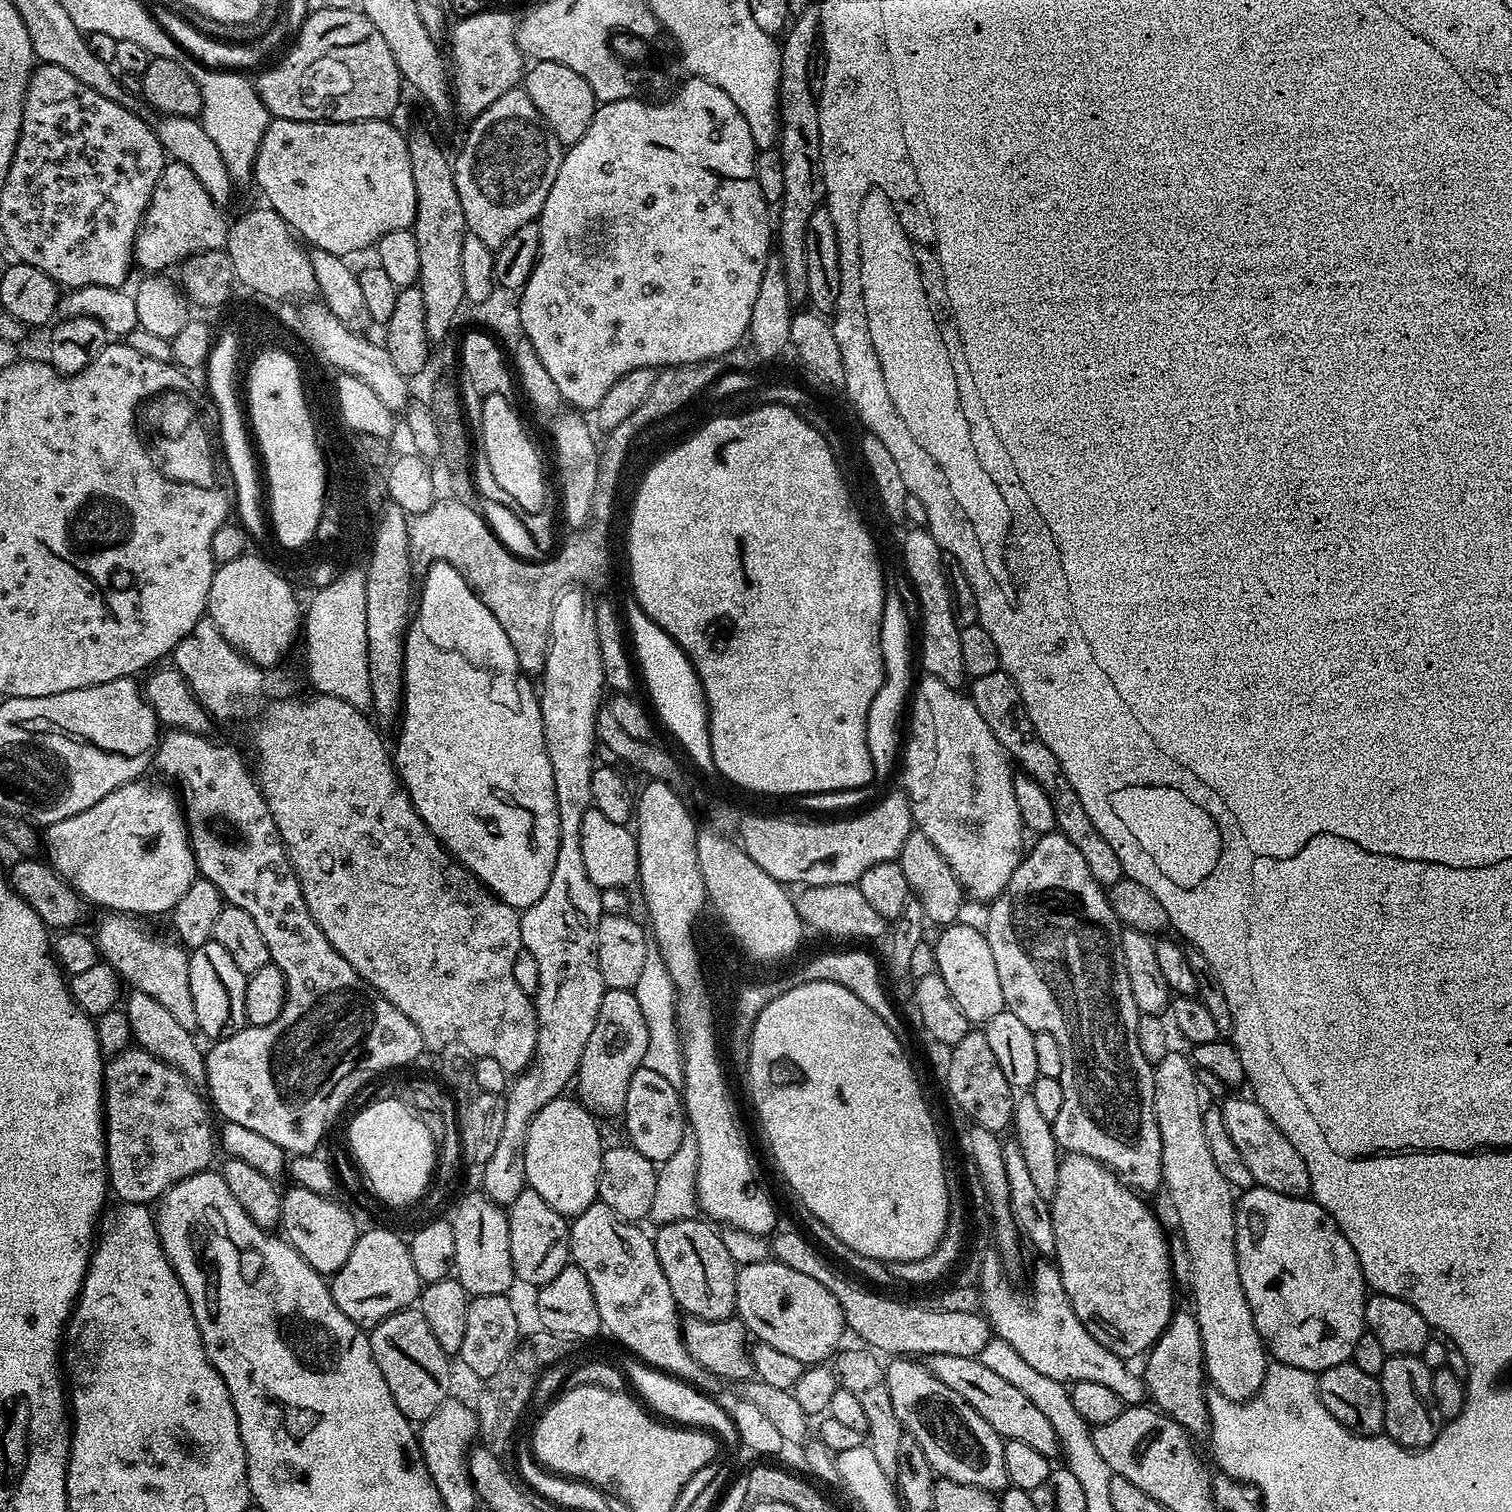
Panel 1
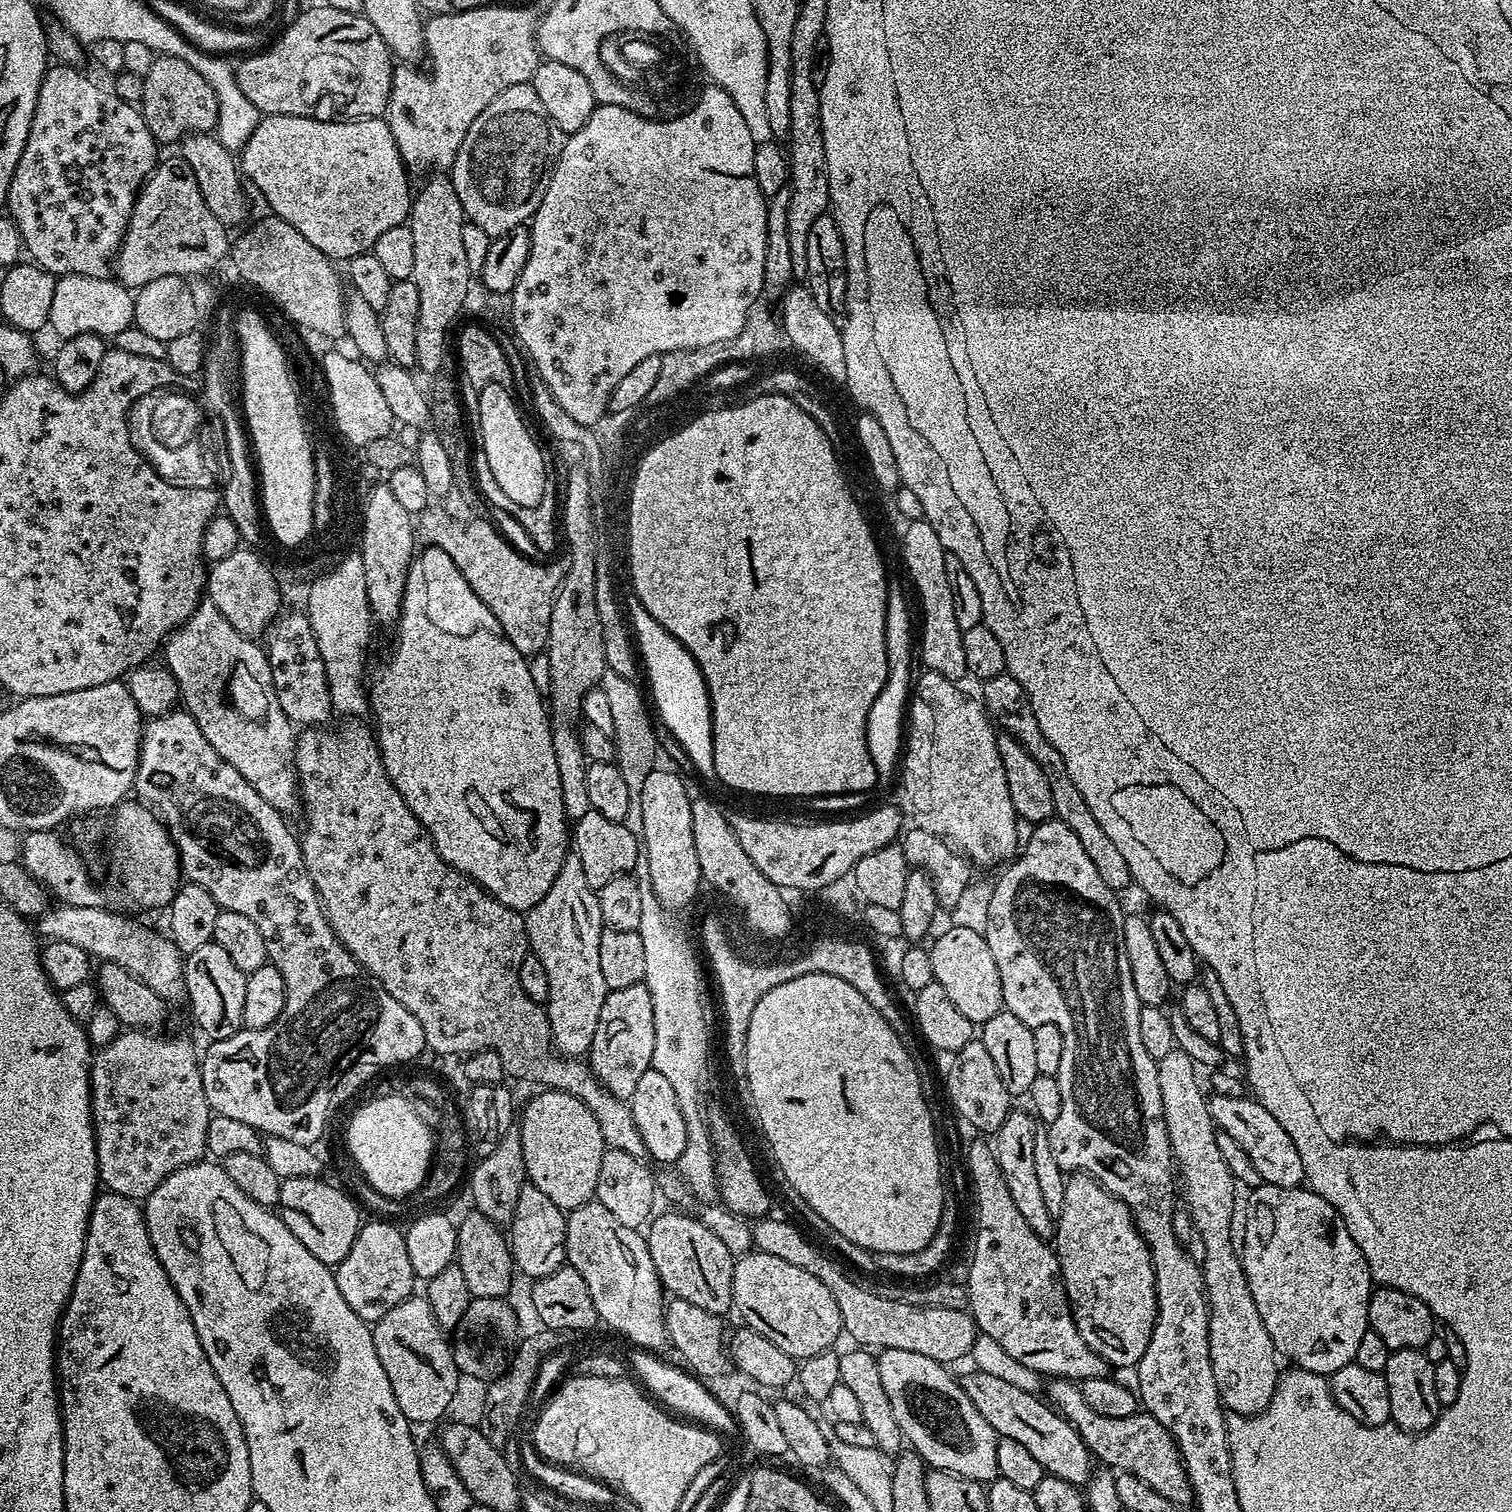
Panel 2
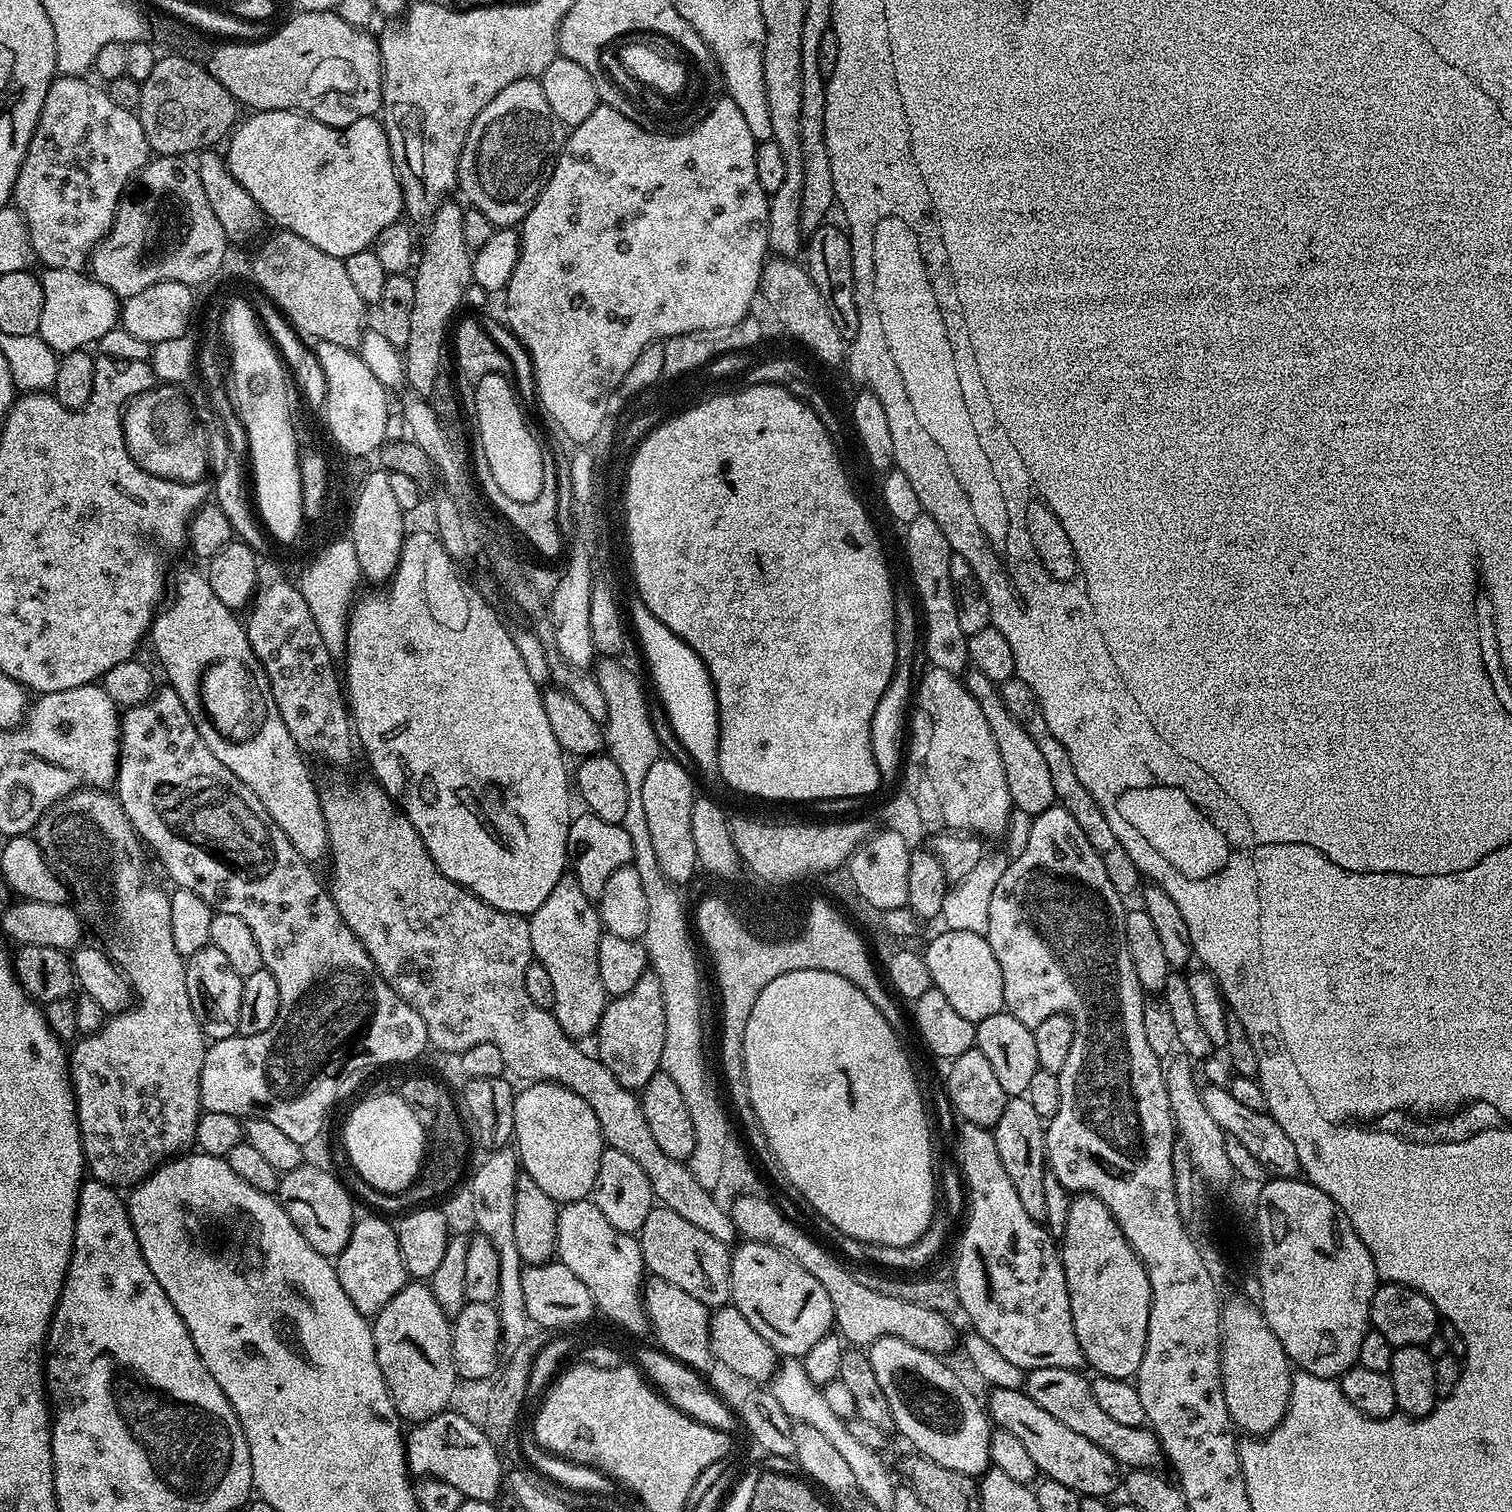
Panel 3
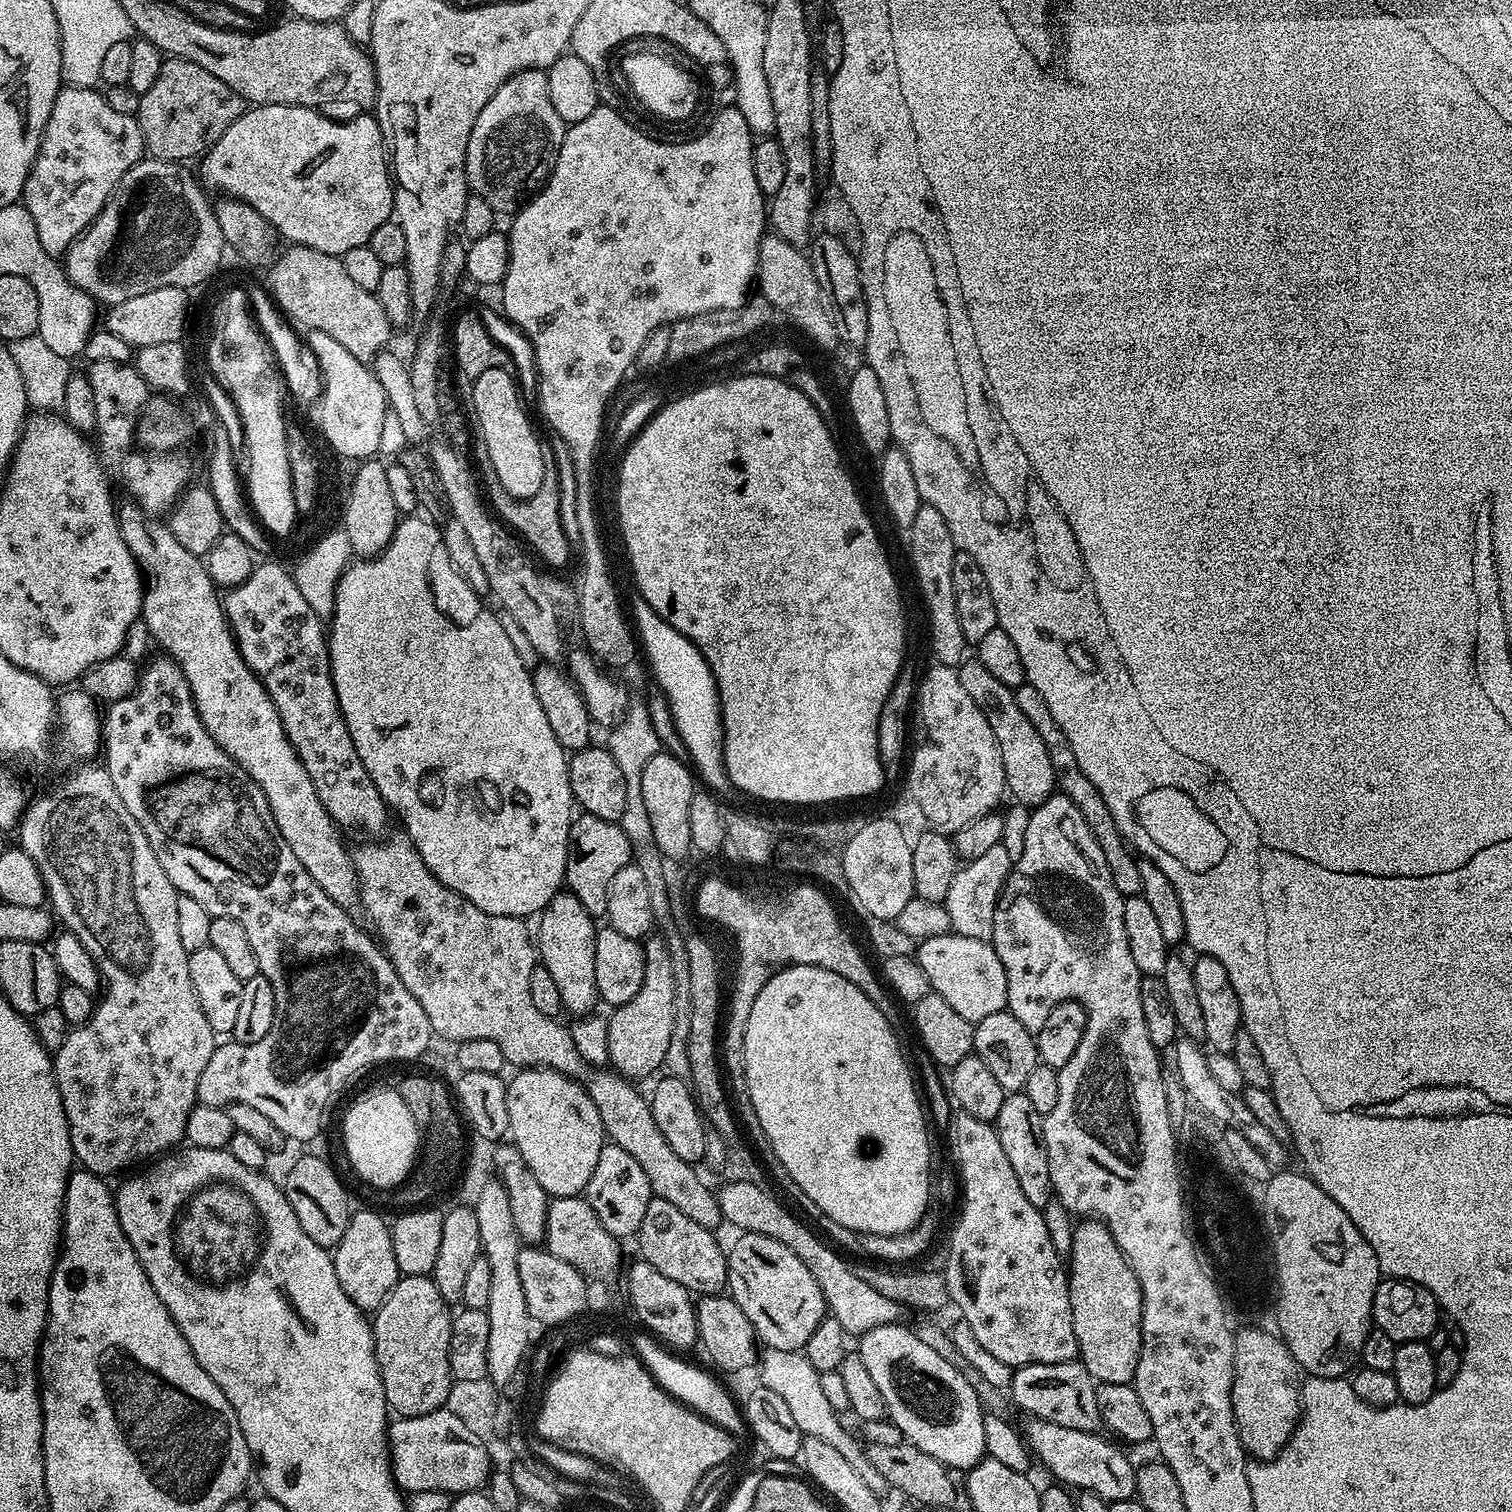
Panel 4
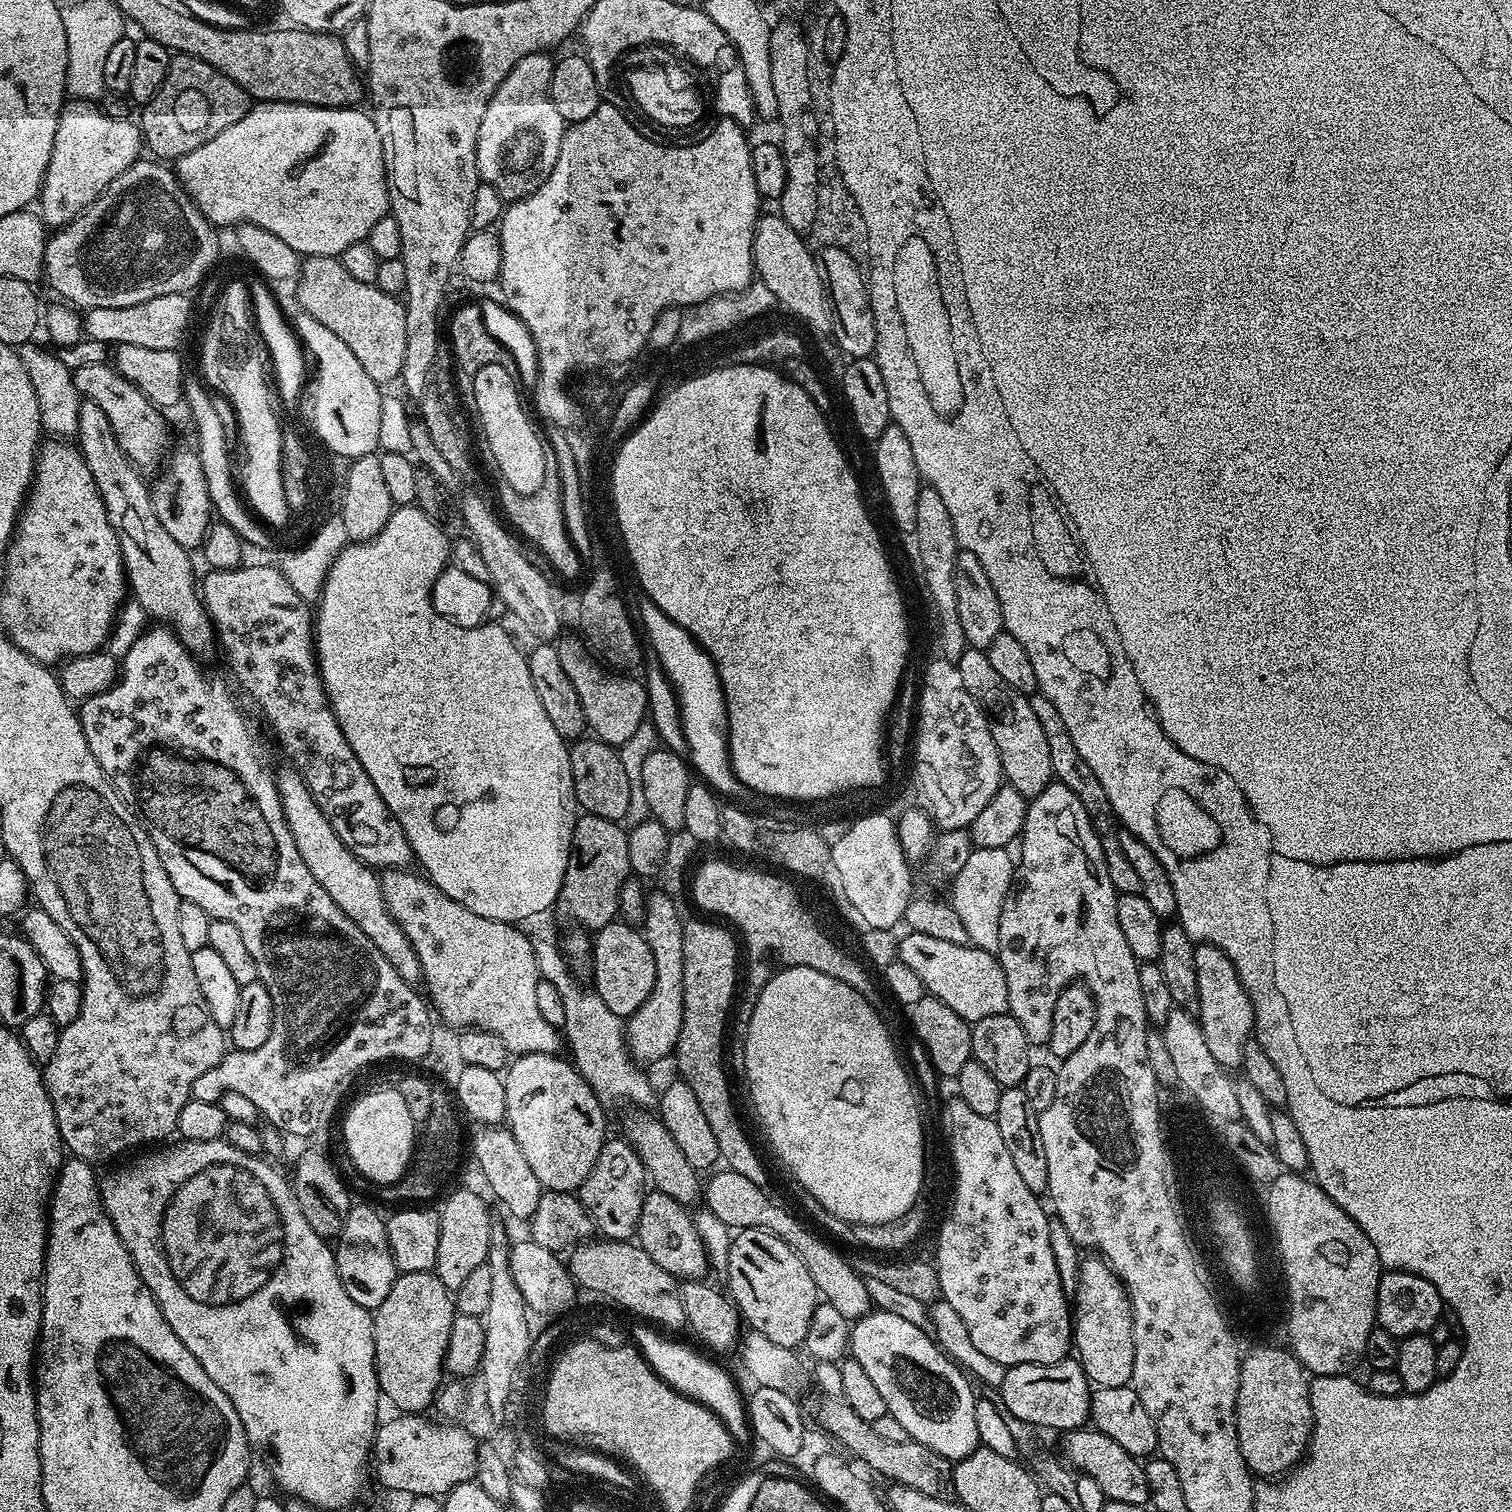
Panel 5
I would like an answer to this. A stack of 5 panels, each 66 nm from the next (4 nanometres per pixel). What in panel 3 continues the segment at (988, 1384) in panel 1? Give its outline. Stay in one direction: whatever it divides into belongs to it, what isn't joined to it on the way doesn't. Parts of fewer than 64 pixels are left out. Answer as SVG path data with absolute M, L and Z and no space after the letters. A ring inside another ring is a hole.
M992 1388L989 1393L988 1400L986 1396L986 1411L991 1423L1002 1430L1010 1430L1010 1434L1015 1434L1025 1444L1026 1450L1030 1450L1030 1458L1034 1458L1034 1466L1041 1477L1062 1482L1062 1486L1070 1486L1070 1490L1074 1490L1082 1498L1085 1496L1108 1498L1115 1488L1117 1491L1121 1487L1121 1465L1117 1464L1114 1458L1110 1458L1110 1454L1106 1454L1102 1446L1094 1446L1090 1438L1082 1438L1082 1434L1069 1430L1064 1423L1058 1422L1058 1418L1053 1418L1047 1410L1042 1410L1042 1406L1038 1406L1038 1402L1034 1402L1034 1398L1030 1398L1027 1392L1020 1388Z

